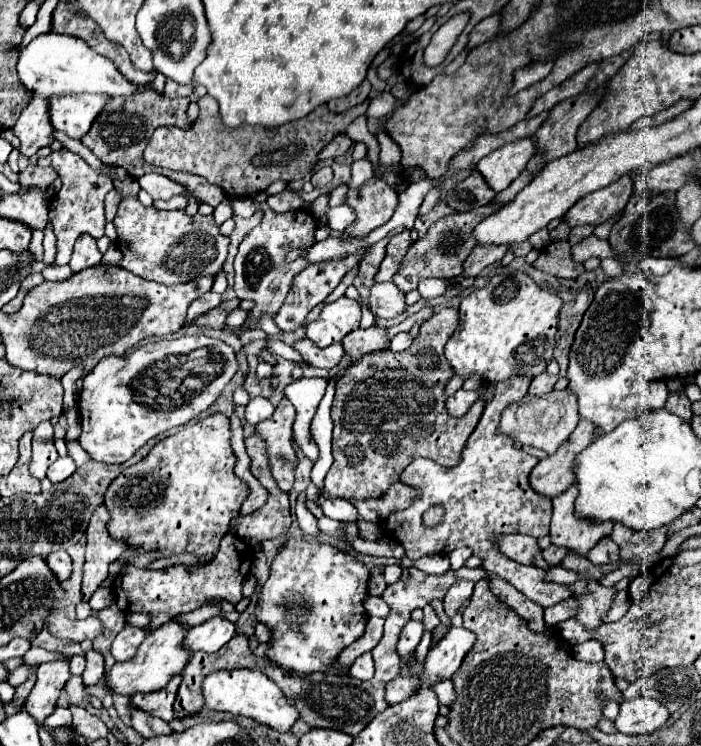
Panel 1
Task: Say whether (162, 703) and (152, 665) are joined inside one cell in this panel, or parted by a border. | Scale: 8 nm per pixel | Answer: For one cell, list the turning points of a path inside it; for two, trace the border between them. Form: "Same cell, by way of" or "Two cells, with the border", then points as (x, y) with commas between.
Two cells, with the border (131, 698), (139, 693), (151, 694), (159, 692), (168, 684), (172, 676), (181, 675)

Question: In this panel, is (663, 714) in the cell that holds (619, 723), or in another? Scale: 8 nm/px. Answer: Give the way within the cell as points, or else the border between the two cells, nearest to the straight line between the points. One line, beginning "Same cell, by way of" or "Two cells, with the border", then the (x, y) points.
Same cell, by way of (634, 728), (660, 717)

